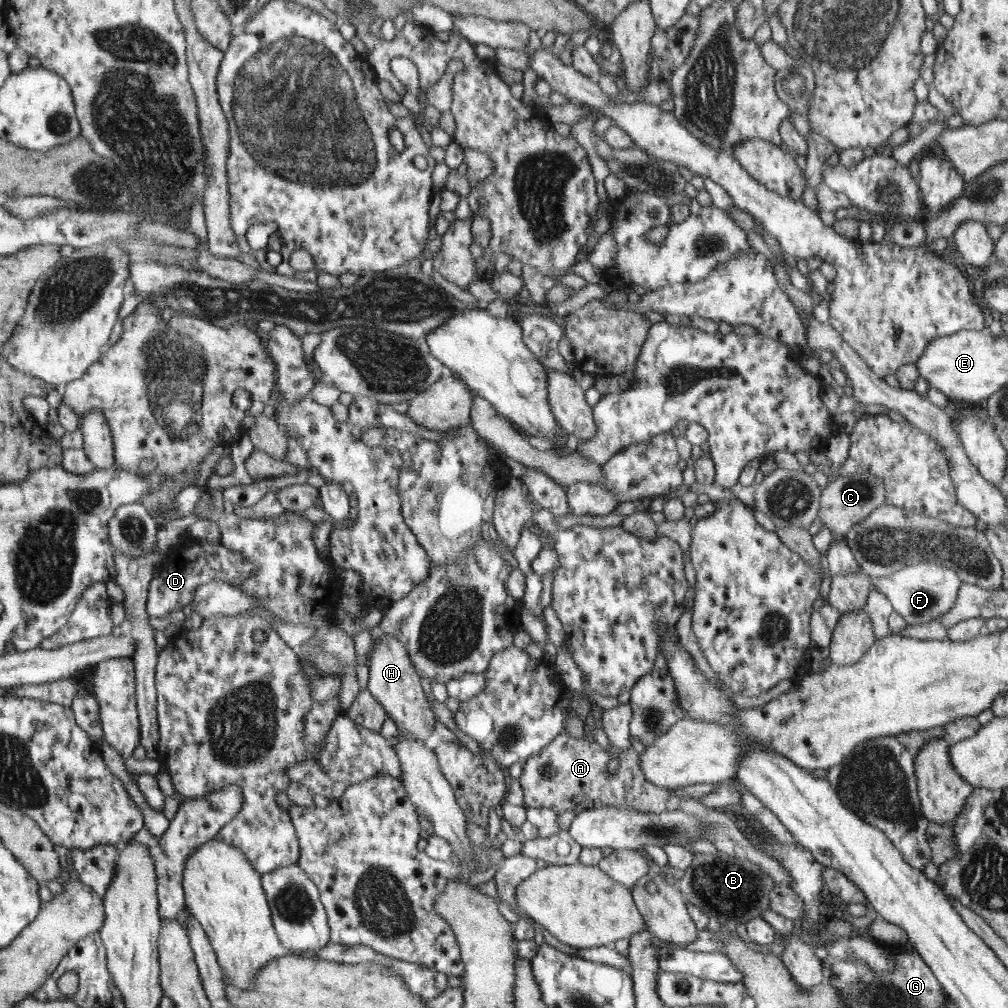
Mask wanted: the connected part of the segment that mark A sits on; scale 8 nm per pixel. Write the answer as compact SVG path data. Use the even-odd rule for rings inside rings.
M562 732L544 751L530 756L523 763L520 779L524 794L524 807L548 808L557 813L575 810L584 800L593 800L610 807L634 807L642 812L659 813L667 808L684 806L686 798L675 795L673 790L658 788L650 784L636 764L628 764L624 760L618 774L608 778L606 764L610 760L610 752L602 750L597 741L578 742L576 738Z

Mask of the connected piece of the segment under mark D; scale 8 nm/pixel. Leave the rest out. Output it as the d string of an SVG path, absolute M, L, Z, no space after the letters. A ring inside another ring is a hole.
M189 538L186 546L173 546L170 557L163 561L153 573L145 605L149 617L166 618L174 610L190 605L198 587L219 581L225 584L242 585L257 572L254 564L242 554L233 552L221 542L207 542L205 539Z

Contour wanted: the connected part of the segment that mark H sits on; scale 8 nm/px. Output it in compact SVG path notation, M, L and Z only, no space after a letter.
M396 637L380 640L372 652L367 690L382 706L399 732L414 736L414 740L428 740L434 732L436 717L422 689L422 680L405 645Z

